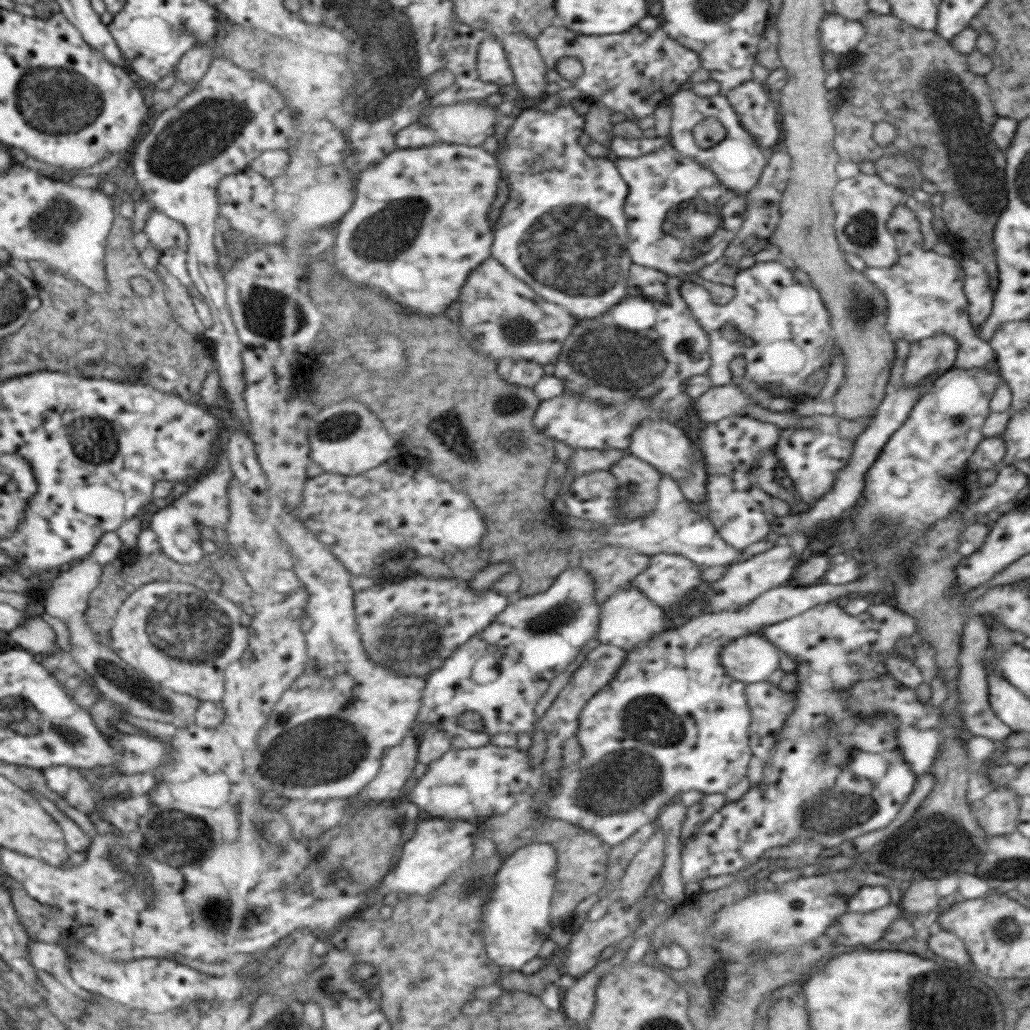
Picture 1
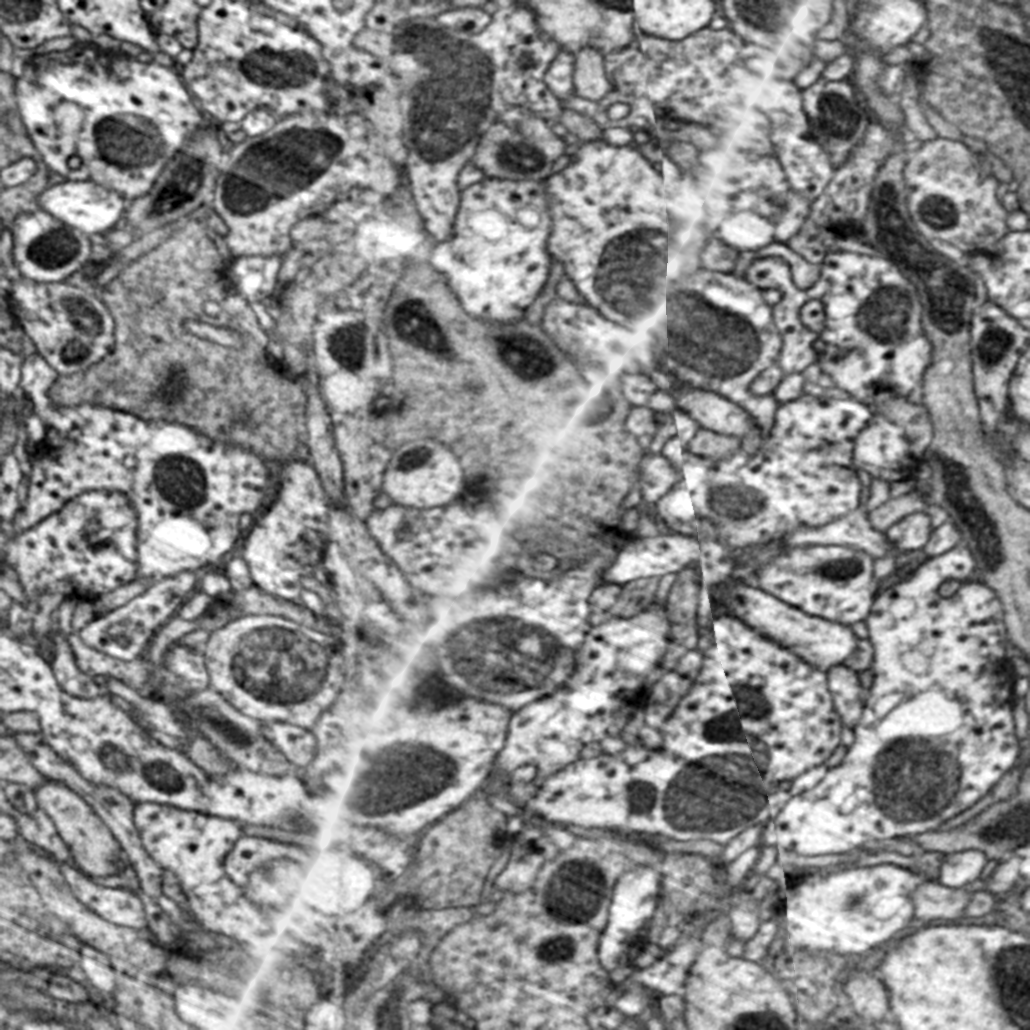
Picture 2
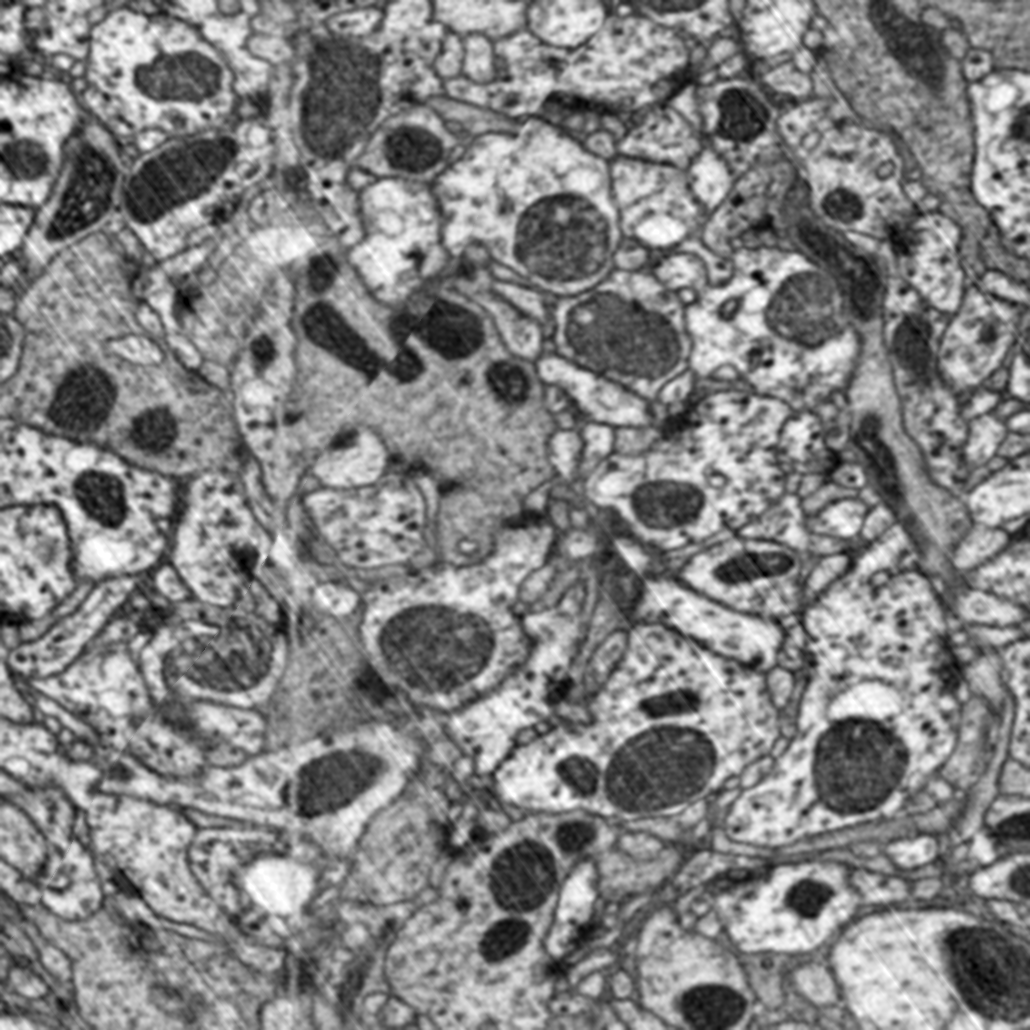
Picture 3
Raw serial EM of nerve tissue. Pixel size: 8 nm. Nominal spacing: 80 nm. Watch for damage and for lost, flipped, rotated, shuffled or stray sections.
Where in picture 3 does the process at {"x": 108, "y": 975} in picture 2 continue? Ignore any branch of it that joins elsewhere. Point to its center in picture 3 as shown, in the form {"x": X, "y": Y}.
{"x": 57, "y": 964}

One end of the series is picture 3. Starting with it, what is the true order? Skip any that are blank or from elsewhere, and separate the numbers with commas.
3, 2, 1

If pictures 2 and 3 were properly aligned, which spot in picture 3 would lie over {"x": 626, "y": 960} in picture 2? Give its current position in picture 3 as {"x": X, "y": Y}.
{"x": 580, "y": 943}

